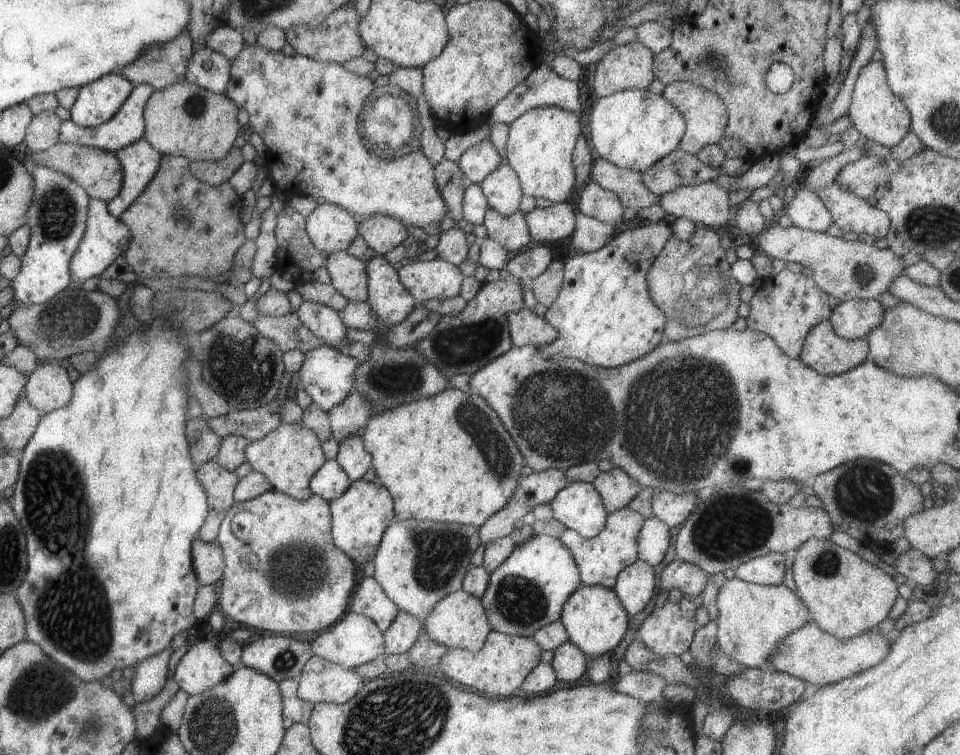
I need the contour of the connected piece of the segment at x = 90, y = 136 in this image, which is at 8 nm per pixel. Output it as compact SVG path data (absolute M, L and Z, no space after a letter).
M138 84L133 87L125 102L107 122L93 128L77 126L71 119L60 121L58 140L72 145L88 146L94 149L116 151L141 138L144 133L143 109L149 95L154 91L150 84Z

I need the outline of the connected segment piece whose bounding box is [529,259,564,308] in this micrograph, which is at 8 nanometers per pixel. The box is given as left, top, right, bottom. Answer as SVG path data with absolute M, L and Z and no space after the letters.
M553 259L545 270L529 283L536 302L540 302L545 308L549 308L553 299L558 295L563 271L564 265L561 260Z

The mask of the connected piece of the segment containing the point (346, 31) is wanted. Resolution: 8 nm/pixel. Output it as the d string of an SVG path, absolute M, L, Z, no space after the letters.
M354 1L338 6L332 13L325 15L319 26L310 27L297 23L286 28L286 42L288 42L298 55L305 55L316 61L324 63L337 63L343 65L344 62L355 57L361 57L361 52L365 47L358 33L359 14L354 7Z

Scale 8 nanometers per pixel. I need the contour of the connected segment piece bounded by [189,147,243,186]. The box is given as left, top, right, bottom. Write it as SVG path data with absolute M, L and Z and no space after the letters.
M231 148L228 153L216 161L193 161L189 163L191 174L201 182L205 184L209 183L211 186L220 185L222 182L228 180L231 173L243 162L240 150L237 148Z

